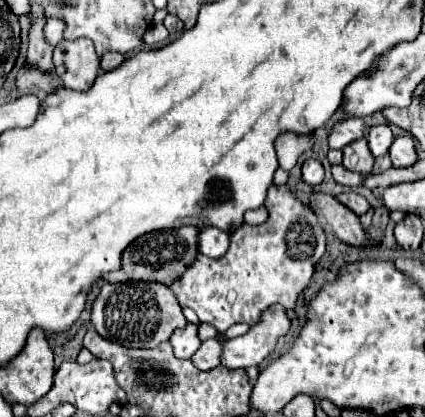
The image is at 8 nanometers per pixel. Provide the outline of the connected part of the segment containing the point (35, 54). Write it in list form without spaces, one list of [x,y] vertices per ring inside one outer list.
[[[41,17],[37,23],[33,23],[29,31],[29,55],[27,55],[27,67],[43,67],[43,71],[55,71],[51,63],[53,47],[45,43],[43,39],[43,25],[45,17]]]

